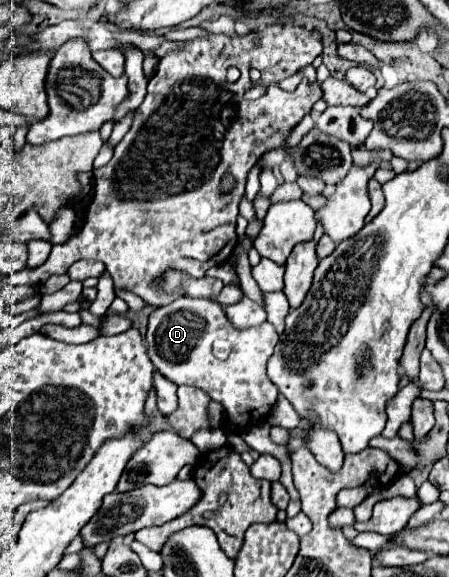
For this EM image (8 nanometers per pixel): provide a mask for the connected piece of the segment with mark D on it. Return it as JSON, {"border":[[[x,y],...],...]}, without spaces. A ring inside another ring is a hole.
{"border":[[[175,299],[165,307],[157,307],[149,315],[147,329],[147,355],[163,377],[173,381],[175,385],[191,385],[205,391],[213,401],[219,401],[225,407],[227,429],[243,431],[247,425],[261,423],[267,419],[271,407],[277,401],[277,389],[269,383],[267,377],[267,361],[273,355],[273,349],[279,341],[271,323],[261,323],[255,329],[235,329],[223,313],[223,307],[211,299]]]}

